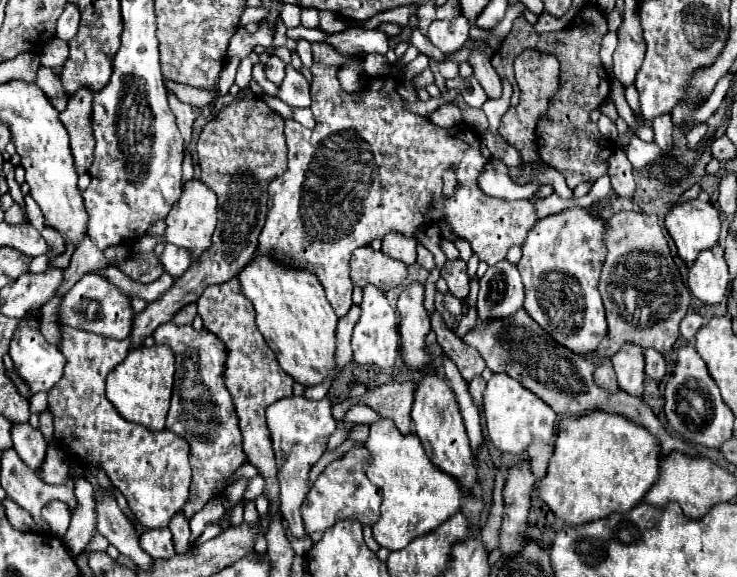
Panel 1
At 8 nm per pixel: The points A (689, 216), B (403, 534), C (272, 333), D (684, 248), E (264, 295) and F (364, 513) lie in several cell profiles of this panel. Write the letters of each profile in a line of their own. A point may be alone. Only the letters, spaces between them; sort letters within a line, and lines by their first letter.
A D
B
C E
F

